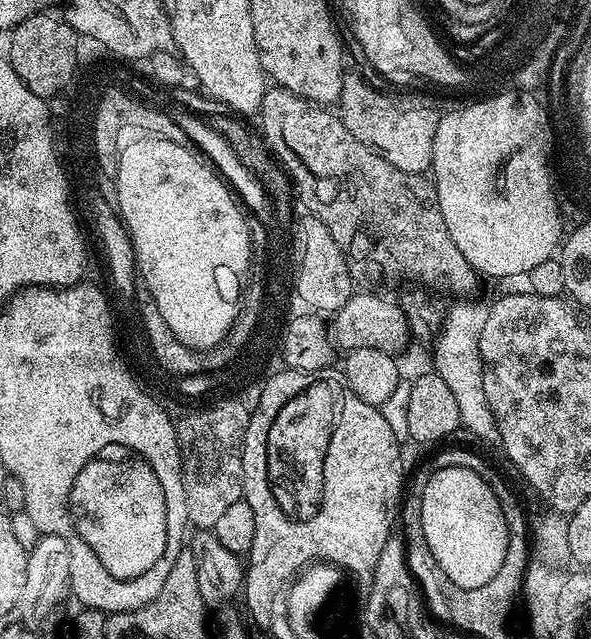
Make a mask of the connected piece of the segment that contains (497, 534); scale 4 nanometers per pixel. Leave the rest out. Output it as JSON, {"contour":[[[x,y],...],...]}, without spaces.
{"contour":[[[459,466],[450,468],[434,468],[428,473],[425,485],[419,494],[421,513],[421,534],[424,547],[431,550],[433,563],[440,575],[451,578],[455,586],[460,588],[478,588],[483,582],[491,582],[495,574],[499,574],[499,566],[503,566],[503,558],[507,554],[509,541],[509,523],[503,518],[503,510],[487,482],[475,474],[475,470],[467,470]]]}

